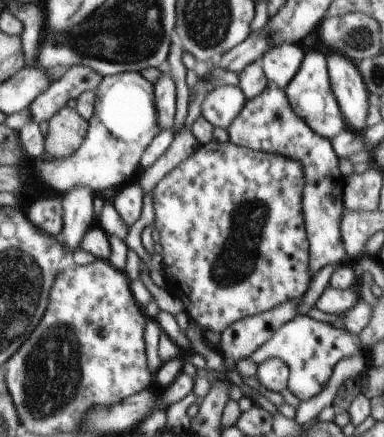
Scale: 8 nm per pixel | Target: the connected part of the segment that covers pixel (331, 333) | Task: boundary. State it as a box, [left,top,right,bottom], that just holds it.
[250,313,367,402]

